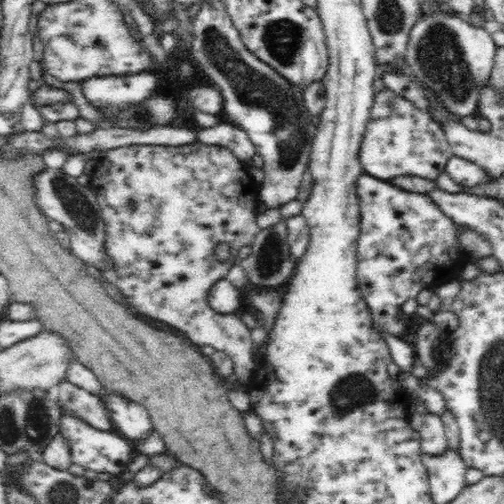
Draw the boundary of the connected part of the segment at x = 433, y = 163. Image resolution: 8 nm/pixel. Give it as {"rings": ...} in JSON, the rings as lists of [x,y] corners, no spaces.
{"rings":[[[388,88],[375,95],[359,152],[364,173],[386,183],[394,180],[394,176],[406,175],[416,175],[435,182],[452,155],[442,125],[430,114],[420,111],[412,101]]]}

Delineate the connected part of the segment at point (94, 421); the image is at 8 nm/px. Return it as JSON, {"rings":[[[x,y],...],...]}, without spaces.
{"rings":[[[64,378],[58,382],[59,400],[61,408],[68,409],[72,415],[90,424],[105,433],[114,432],[115,426],[109,417],[109,411],[105,405],[99,401],[98,397],[91,392],[72,384]]]}

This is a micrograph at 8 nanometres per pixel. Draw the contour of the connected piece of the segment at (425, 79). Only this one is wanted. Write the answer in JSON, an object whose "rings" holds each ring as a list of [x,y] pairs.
{"rings":[[[436,11],[420,16],[412,26],[405,61],[414,78],[436,95],[446,111],[461,120],[477,115],[480,92],[491,80],[497,49],[492,35],[484,32],[482,27],[462,19],[454,11]]]}

